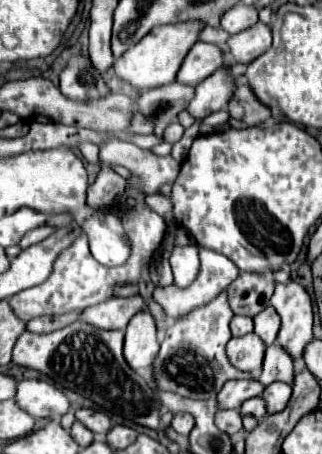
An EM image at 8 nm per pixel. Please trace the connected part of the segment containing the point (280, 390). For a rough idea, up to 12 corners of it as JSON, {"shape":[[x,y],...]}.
{"shape":[[271,383],[263,391],[267,415],[287,407],[291,385]]}

